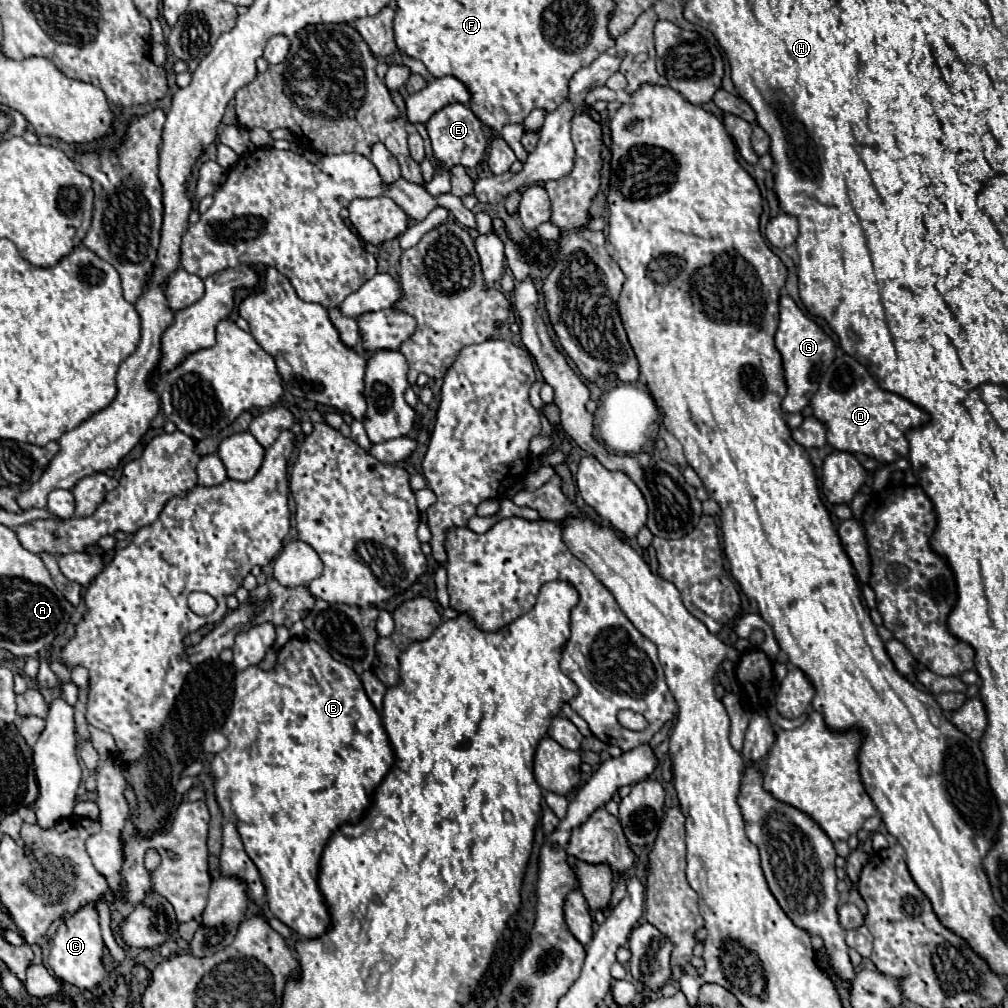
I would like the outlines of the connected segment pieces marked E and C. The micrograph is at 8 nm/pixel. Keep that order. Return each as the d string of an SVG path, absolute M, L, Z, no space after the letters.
M459 102L447 104L439 112L435 112L425 126L431 140L433 156L437 158L437 162L441 162L443 168L453 168L453 166L475 168L487 154L487 138L481 128L481 120L465 104Z
M85 904L57 928L53 938L53 948L49 954L49 966L53 968L55 976L65 980L67 984L73 984L81 990L91 990L105 976L103 954L105 954L105 944L101 938L97 910L91 904Z

